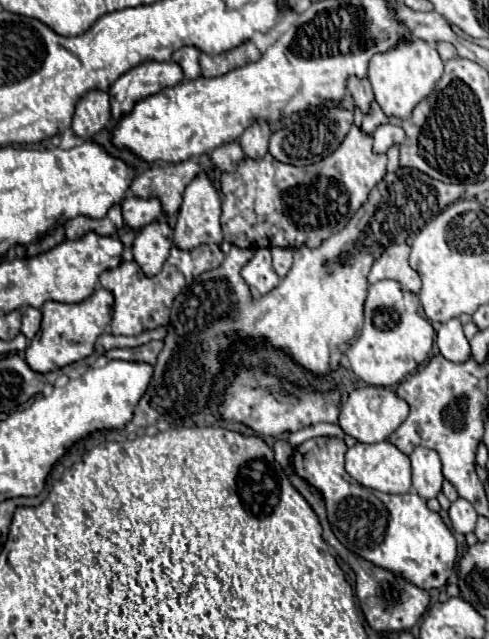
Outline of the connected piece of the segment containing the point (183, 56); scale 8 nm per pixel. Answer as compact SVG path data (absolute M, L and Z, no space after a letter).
M181 47L181 49L177 49L173 53L173 61L183 67L187 79L197 79L201 75L199 49L197 47Z

